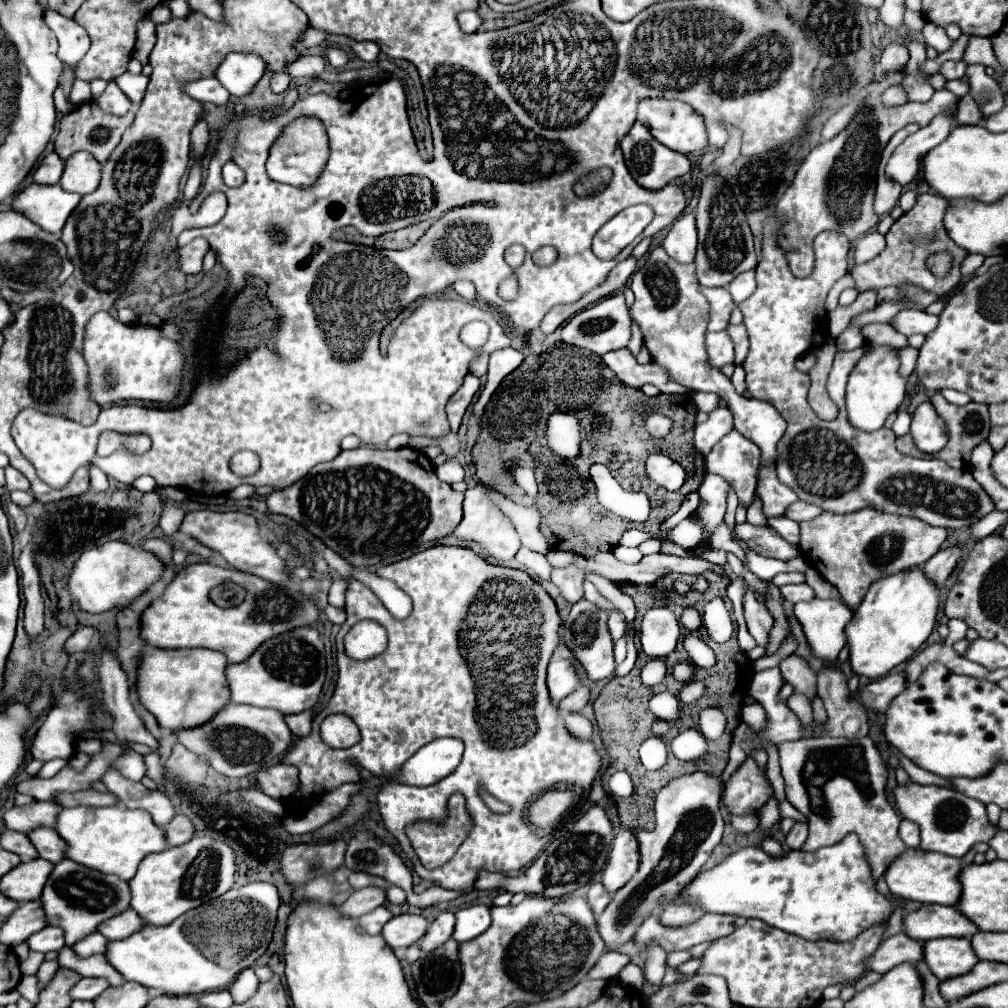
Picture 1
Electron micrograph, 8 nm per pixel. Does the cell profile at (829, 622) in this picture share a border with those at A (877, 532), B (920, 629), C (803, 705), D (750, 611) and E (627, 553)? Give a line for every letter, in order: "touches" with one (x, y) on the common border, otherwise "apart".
A: touches (846, 605)
B: touches (846, 628)
C: apart
D: apart
E: apart

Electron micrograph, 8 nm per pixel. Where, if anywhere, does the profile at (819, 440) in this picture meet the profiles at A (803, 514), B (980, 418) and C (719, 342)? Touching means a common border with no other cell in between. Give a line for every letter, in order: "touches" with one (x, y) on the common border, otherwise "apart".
A: touches (811, 503)
B: touches (949, 464)
C: touches (715, 330)

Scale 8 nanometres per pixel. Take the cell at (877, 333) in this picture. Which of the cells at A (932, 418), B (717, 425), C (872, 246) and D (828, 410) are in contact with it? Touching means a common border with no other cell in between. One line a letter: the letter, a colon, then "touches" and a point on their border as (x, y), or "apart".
A: apart
B: apart
C: apart
D: apart

